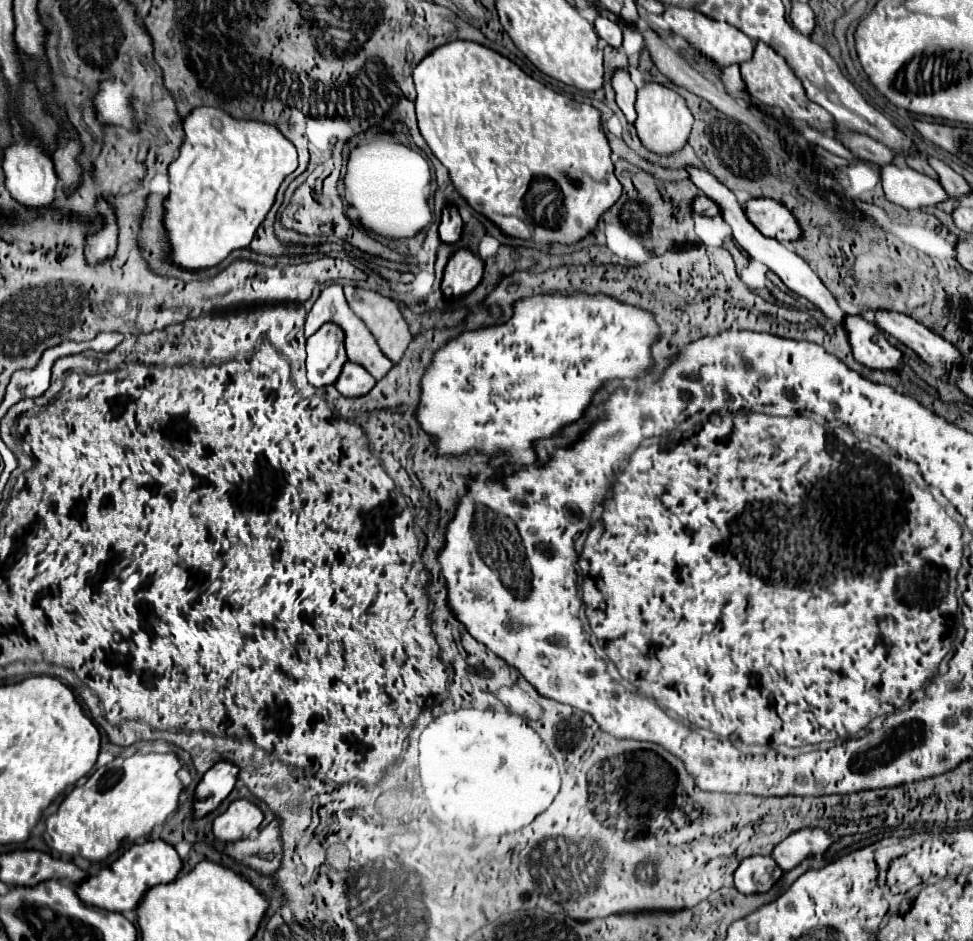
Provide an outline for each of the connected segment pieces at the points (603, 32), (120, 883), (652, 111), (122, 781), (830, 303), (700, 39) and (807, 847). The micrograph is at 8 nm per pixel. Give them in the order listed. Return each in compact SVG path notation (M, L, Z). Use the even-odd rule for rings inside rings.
M600 16L594 22L594 28L596 28L598 36L604 38L610 46L614 46L614 48L620 48L622 46L622 26L620 24L616 24L616 22Z
M146 840L146 842L134 844L112 866L102 868L98 874L90 876L90 880L86 878L80 886L76 886L76 892L90 906L110 910L110 912L130 912L138 908L138 904L142 902L144 894L150 888L158 884L174 882L180 870L182 870L182 858L172 844L164 840Z
M654 82L642 86L638 90L636 112L638 112L638 118L634 122L634 128L646 150L650 150L658 156L672 156L674 152L678 152L686 146L694 118L688 110L684 98L678 96L674 90L668 90L666 86L658 86Z
M132 754L128 758L116 758L104 768L96 768L88 782L84 786L76 786L60 804L56 814L50 814L46 820L46 844L58 852L68 856L82 856L90 862L102 862L112 852L120 848L122 840L142 840L146 838L154 826L162 826L170 814L178 810L180 794L184 790L184 784L178 778L178 770L182 768L182 762L176 754Z
M688 166L688 172L690 172L690 180L692 180L708 198L712 198L712 200L722 208L722 218L732 226L734 240L740 244L740 248L742 248L752 260L758 260L758 262L766 264L772 272L776 272L776 274L782 278L782 282L784 282L792 292L796 292L796 294L808 298L808 300L814 302L826 316L830 316L830 318L834 318L838 324L842 324L844 312L838 308L838 304L836 304L834 296L830 294L830 290L822 284L822 280L812 272L812 268L810 268L800 256L796 256L794 252L790 252L788 248L784 248L778 240L772 240L772 238L762 236L760 230L758 230L754 224L750 224L750 220L748 220L748 216L746 216L742 204L740 204L738 198L736 198L736 194L734 194L730 188L726 188L720 180L716 180L710 172L700 170L700 168L694 168L694 166Z
M666 8L664 20L676 36L686 40L686 44L692 50L696 50L700 56L710 58L710 62L714 62L718 68L726 68L730 64L744 64L754 54L754 42L744 32L738 32L738 28L728 26L726 22L716 22L712 18L706 18L704 14L692 8Z
M804 828L800 832L790 834L786 840L782 840L774 848L772 856L778 862L778 866L788 872L788 870L796 868L800 862L804 862L806 858L824 854L832 844L834 844L834 840L824 830Z

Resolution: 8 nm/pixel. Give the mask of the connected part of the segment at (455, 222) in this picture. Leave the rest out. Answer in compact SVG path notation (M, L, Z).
M452 206L444 208L438 232L440 232L440 242L444 242L444 244L456 244L460 240L462 218L460 218L456 208L452 208Z

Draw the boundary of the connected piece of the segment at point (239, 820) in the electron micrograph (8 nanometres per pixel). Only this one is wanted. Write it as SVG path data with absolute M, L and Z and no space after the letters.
M234 800L224 814L214 820L214 836L224 842L238 842L260 828L264 812L250 800Z

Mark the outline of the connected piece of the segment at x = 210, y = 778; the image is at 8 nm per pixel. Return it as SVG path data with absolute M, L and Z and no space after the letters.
M226 760L216 762L200 780L196 788L196 800L208 798L208 812L212 812L232 790L238 778L238 766Z

